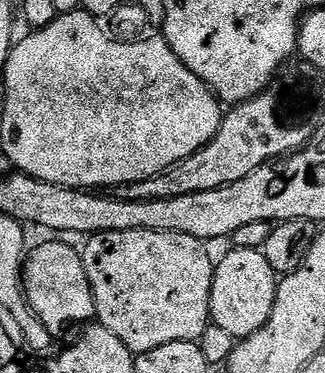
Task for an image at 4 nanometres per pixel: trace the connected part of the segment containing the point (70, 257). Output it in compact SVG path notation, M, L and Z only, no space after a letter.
M60 242L64 243L44 243L33 251L31 248L22 268L24 302L28 304L32 316L53 337L59 337L67 327L72 327L75 323L84 325L96 319L96 302L86 277L84 256L68 244L71 242Z

